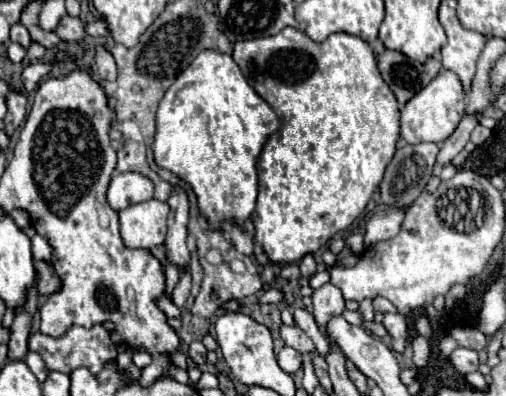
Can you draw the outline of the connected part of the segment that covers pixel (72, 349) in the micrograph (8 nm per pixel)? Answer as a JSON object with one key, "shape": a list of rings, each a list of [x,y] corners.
{"shape":[[[94,324],[92,328],[82,328],[82,326],[72,326],[62,338],[50,338],[44,336],[42,332],[34,332],[28,340],[28,348],[38,352],[48,370],[58,370],[58,372],[72,372],[78,366],[86,366],[92,374],[98,374],[102,366],[110,360],[116,358],[116,344],[112,344],[106,328],[102,324]]]}

